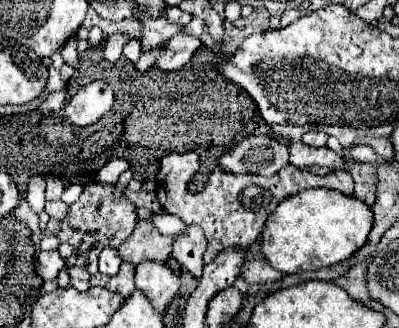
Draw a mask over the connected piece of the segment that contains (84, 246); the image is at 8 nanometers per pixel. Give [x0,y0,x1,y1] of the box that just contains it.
[58,183,138,275]

